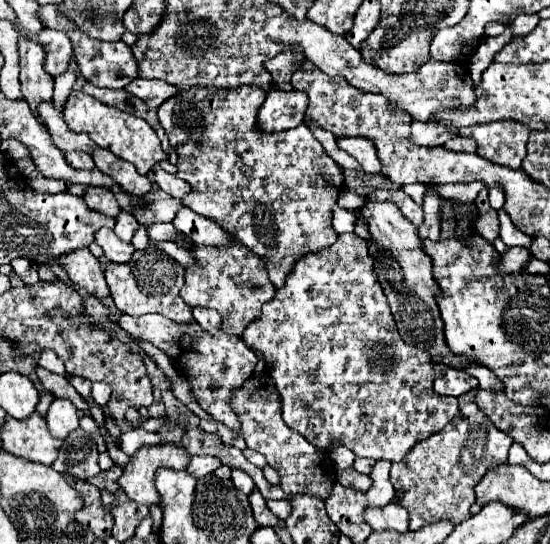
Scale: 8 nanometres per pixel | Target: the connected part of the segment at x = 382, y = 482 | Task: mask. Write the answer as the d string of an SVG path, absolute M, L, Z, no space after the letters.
M377 461L377 465L371 471L371 479L373 479L373 487L371 491L367 491L367 507L385 507L387 503L391 503L395 489L391 487L389 481L389 469L391 469L391 461Z

